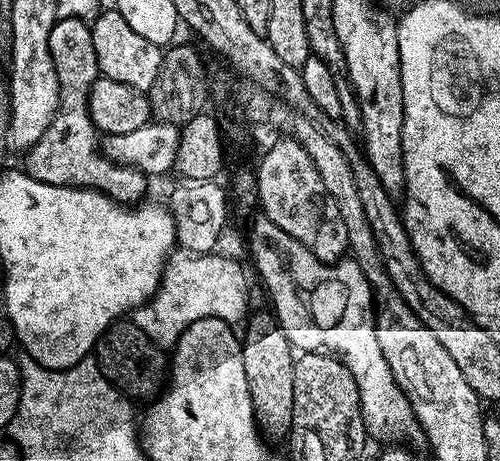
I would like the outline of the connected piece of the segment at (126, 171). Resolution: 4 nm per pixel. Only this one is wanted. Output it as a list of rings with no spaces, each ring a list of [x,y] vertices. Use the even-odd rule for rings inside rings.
[[[78,16],[59,18],[49,36],[49,54],[57,70],[60,83],[59,108],[41,138],[25,153],[25,171],[37,182],[66,188],[91,188],[104,192],[124,206],[135,206],[144,199],[149,178],[140,168],[116,164],[101,154],[101,133],[89,114],[89,90],[101,73],[97,50],[93,50],[91,24]]]

